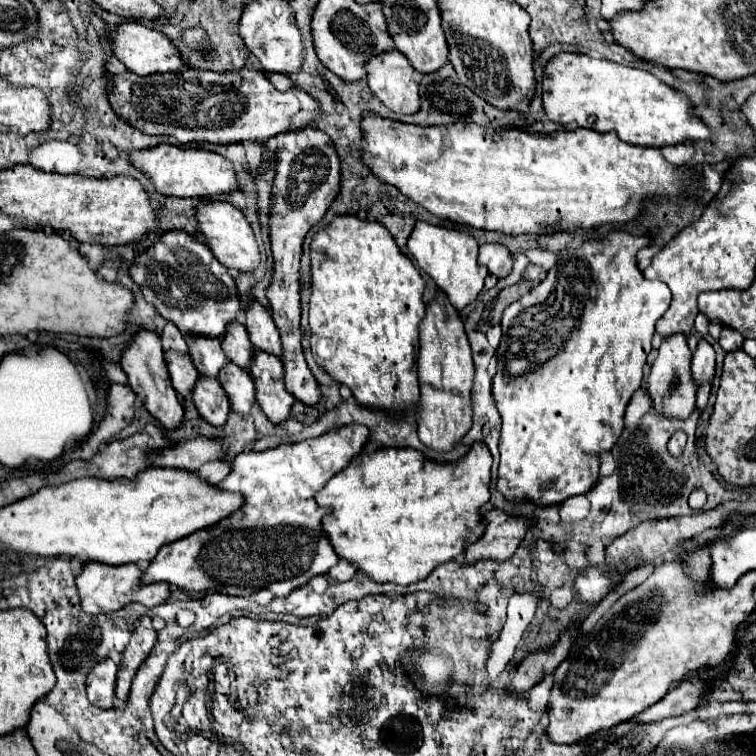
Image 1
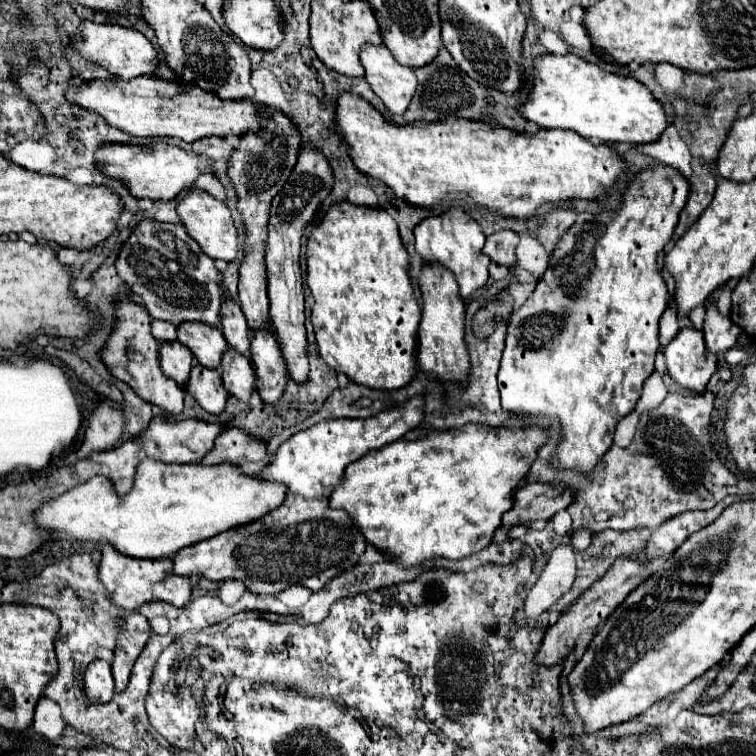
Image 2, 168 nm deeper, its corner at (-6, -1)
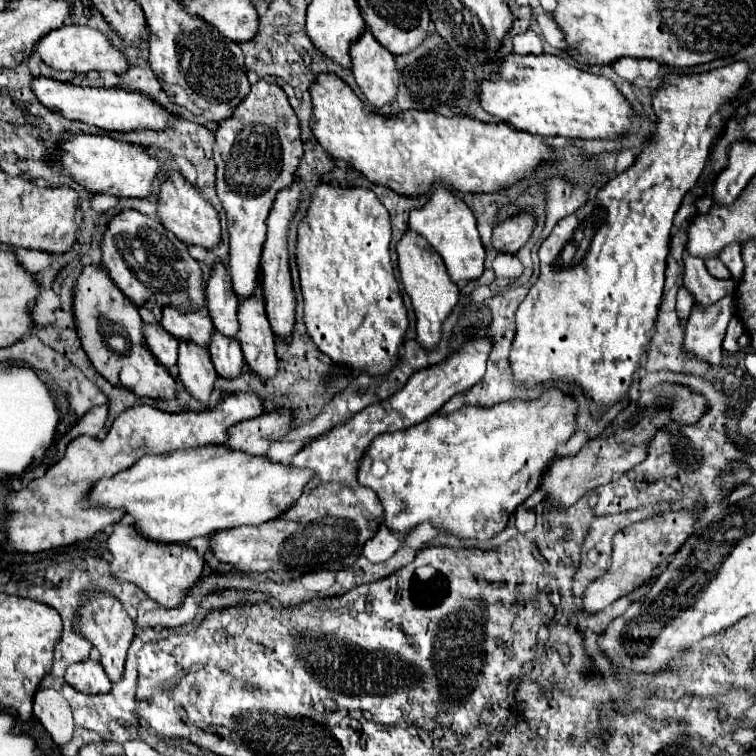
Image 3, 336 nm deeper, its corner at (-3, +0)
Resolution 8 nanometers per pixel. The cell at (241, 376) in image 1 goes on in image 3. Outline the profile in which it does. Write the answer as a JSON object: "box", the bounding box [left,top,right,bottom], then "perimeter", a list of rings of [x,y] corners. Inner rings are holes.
{"box":[210,332,244,380],"perimeter":[[[214,332],[212,342],[210,342],[210,358],[212,358],[212,364],[218,372],[218,376],[222,376],[226,380],[234,380],[242,374],[244,358],[242,358],[242,350],[234,338],[224,338],[224,336],[220,336],[220,332]]]}

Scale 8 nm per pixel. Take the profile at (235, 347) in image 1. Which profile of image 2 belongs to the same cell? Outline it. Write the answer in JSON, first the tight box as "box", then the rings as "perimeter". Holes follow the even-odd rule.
{"box":[219,297,249,353],"perimeter":[[[231,297],[223,299],[223,309],[219,311],[219,317],[221,317],[221,329],[223,329],[227,343],[239,353],[247,353],[249,351],[249,327],[247,327],[247,321],[239,303],[235,303]]]}

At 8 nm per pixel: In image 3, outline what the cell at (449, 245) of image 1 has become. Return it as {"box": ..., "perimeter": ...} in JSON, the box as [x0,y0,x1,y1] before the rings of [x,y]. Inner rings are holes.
{"box":[410,188,484,282],"perimeter":[[[438,188],[428,204],[420,210],[410,212],[410,228],[428,240],[428,244],[442,256],[452,282],[470,282],[482,276],[484,272],[484,246],[476,230],[476,218],[472,210],[446,188]]]}

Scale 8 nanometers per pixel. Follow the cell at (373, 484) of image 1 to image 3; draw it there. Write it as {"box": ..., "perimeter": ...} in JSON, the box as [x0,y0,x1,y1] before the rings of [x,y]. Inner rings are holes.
{"box":[358,390,576,540],"perimeter":[[[552,390],[552,392],[546,392],[542,398],[538,400],[532,400],[532,402],[522,402],[522,400],[512,400],[512,402],[502,402],[502,404],[496,404],[492,408],[470,408],[470,406],[464,406],[448,416],[430,416],[428,420],[404,430],[404,432],[392,432],[392,434],[382,434],[378,436],[370,448],[366,450],[364,458],[360,460],[360,466],[358,466],[358,482],[372,488],[376,494],[378,494],[378,500],[384,508],[384,516],[382,516],[382,524],[390,530],[396,530],[396,532],[406,532],[406,530],[414,530],[418,524],[432,524],[436,530],[448,534],[448,536],[454,536],[458,540],[490,540],[492,536],[500,534],[506,524],[508,524],[508,516],[516,510],[518,504],[522,504],[538,486],[540,486],[540,474],[546,470],[548,462],[554,458],[554,452],[558,446],[566,444],[568,438],[576,432],[574,428],[574,414],[576,414],[576,402],[568,396],[562,396],[560,392]]]}

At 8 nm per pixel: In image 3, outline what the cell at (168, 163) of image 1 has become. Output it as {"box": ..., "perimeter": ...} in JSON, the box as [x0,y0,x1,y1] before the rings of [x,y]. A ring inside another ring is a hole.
{"box":[56,134,162,198],"perimeter":[[[76,134],[64,142],[64,150],[60,150],[60,166],[56,170],[66,170],[78,184],[88,188],[94,194],[114,194],[118,198],[148,198],[152,194],[152,184],[158,172],[162,170],[162,164],[144,152],[142,146],[122,142],[122,140],[112,140],[110,136],[86,136],[86,134]]]}

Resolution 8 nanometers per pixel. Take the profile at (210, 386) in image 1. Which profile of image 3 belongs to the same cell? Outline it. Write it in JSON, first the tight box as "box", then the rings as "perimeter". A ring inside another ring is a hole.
{"box":[178,342,216,404],"perimeter":[[[180,342],[178,352],[178,368],[180,378],[186,386],[186,390],[202,404],[208,402],[214,382],[216,382],[216,370],[208,358],[206,350],[196,350],[196,346],[188,346],[188,342]]]}

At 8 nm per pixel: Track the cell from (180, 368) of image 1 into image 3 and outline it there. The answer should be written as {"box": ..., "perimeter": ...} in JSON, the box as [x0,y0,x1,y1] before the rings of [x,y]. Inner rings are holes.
{"box":[144,326,178,368],"perimeter":[[[144,326],[144,338],[146,346],[152,350],[152,354],[158,358],[158,362],[166,368],[174,366],[178,360],[178,340],[172,338],[162,326]]]}

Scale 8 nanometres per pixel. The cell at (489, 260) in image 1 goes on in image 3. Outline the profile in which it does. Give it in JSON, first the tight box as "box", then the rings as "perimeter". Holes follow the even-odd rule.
{"box":[492,212,534,254],"perimeter":[[[530,212],[508,218],[502,224],[494,226],[492,246],[504,254],[516,254],[528,242],[532,228],[534,228],[534,218]]]}

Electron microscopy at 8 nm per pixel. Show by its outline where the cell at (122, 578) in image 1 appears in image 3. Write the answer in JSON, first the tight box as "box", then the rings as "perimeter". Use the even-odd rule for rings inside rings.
{"box":[108,524,204,608],"perimeter":[[[116,524],[112,536],[108,538],[108,550],[112,554],[110,572],[118,582],[132,582],[146,592],[148,598],[156,600],[166,608],[182,606],[188,590],[198,582],[204,560],[196,554],[194,548],[184,544],[164,544],[156,546],[156,542],[144,542],[144,538],[136,538],[130,526]]]}

